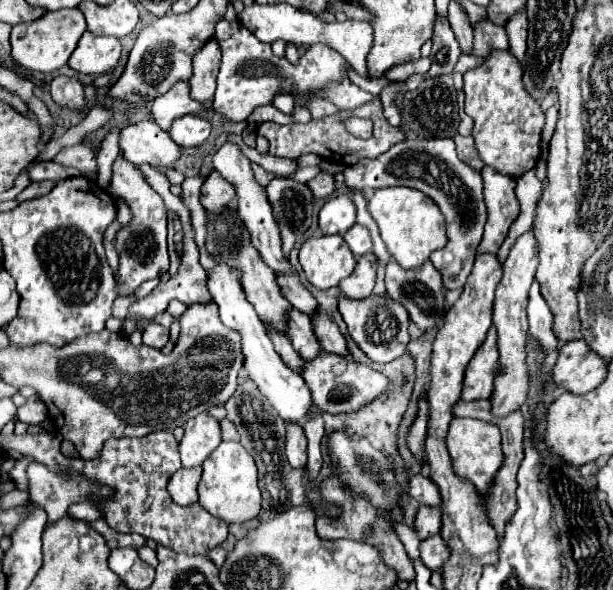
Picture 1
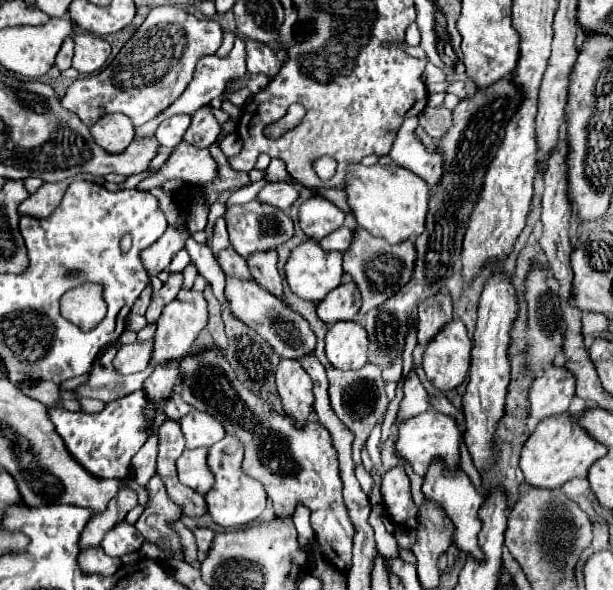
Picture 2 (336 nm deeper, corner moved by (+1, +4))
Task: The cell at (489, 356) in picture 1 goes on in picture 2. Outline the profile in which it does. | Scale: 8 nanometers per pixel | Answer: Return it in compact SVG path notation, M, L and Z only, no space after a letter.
M453 320L431 340L423 352L423 370L427 380L441 392L455 390L469 374L471 338L463 322Z

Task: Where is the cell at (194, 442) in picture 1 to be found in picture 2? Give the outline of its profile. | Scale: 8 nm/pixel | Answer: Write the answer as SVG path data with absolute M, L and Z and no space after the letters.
M191 410L189 414L185 414L181 418L181 430L185 436L185 448L209 448L215 442L223 440L225 430L219 424L219 420L215 420L211 414L207 412L199 412L199 410Z

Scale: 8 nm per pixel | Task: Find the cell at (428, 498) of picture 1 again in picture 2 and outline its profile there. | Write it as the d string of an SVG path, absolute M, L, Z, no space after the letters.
M401 464L383 474L381 494L387 504L387 514L395 524L403 524L407 528L417 526L417 506L411 498L409 478Z

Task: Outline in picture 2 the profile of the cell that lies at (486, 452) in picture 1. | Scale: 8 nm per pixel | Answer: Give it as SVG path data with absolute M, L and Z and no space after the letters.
M429 408L427 412L413 416L399 426L397 456L405 458L419 476L427 474L433 460L439 460L449 472L457 472L457 470L461 470L461 452L459 452L461 442L463 442L463 432L461 432L457 420Z

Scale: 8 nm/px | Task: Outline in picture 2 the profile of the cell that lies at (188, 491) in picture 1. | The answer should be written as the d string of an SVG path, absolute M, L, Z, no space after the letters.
M207 448L185 450L177 460L177 478L203 496L213 486L213 476L207 468Z

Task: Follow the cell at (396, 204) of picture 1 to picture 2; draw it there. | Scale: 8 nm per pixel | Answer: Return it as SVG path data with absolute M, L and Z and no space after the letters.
M355 164L347 170L347 202L359 222L373 236L385 238L389 244L415 240L425 230L429 210L429 188L423 178L395 164L361 166Z

